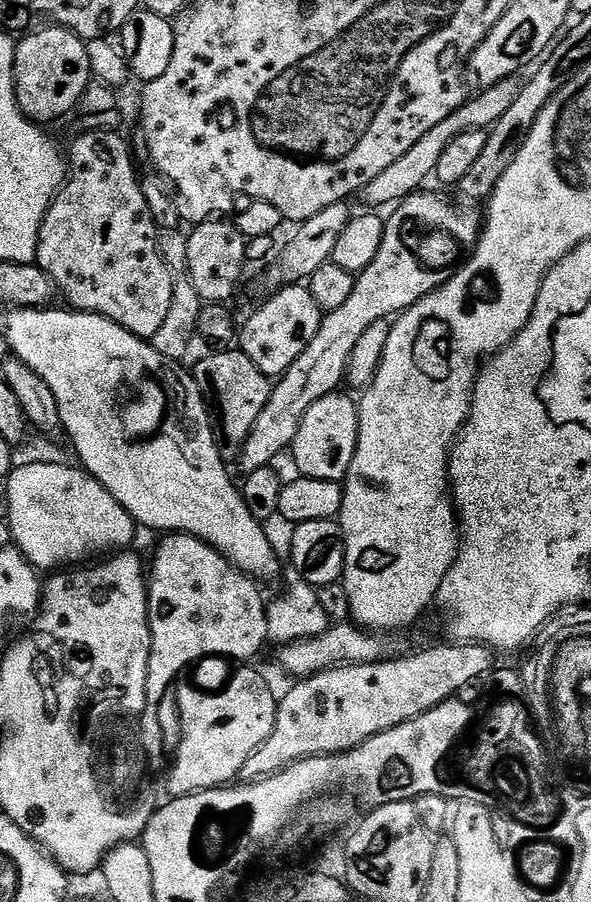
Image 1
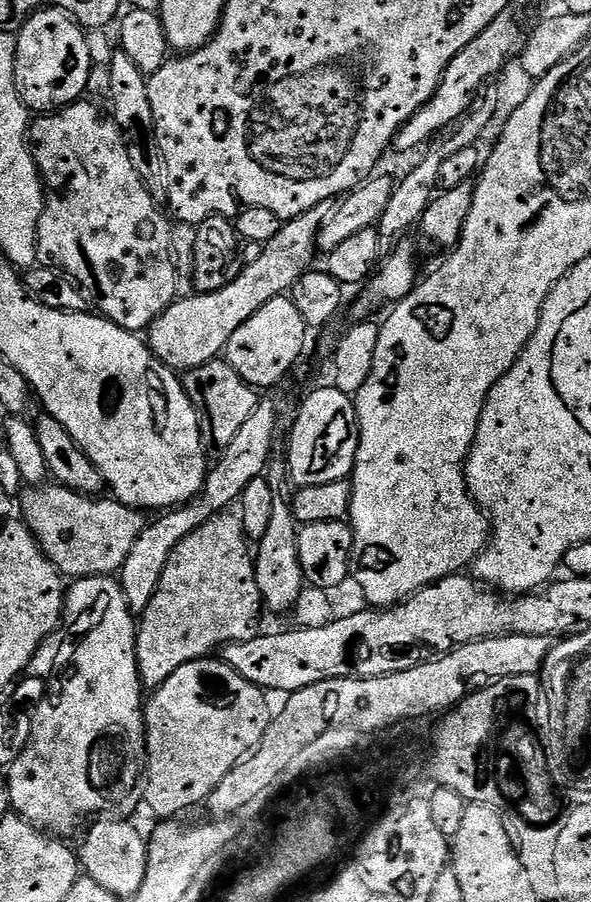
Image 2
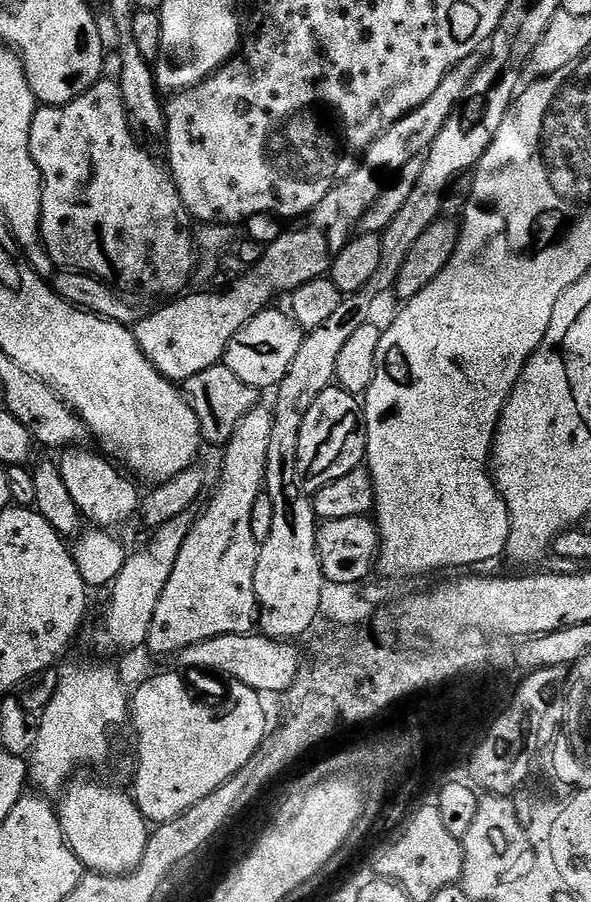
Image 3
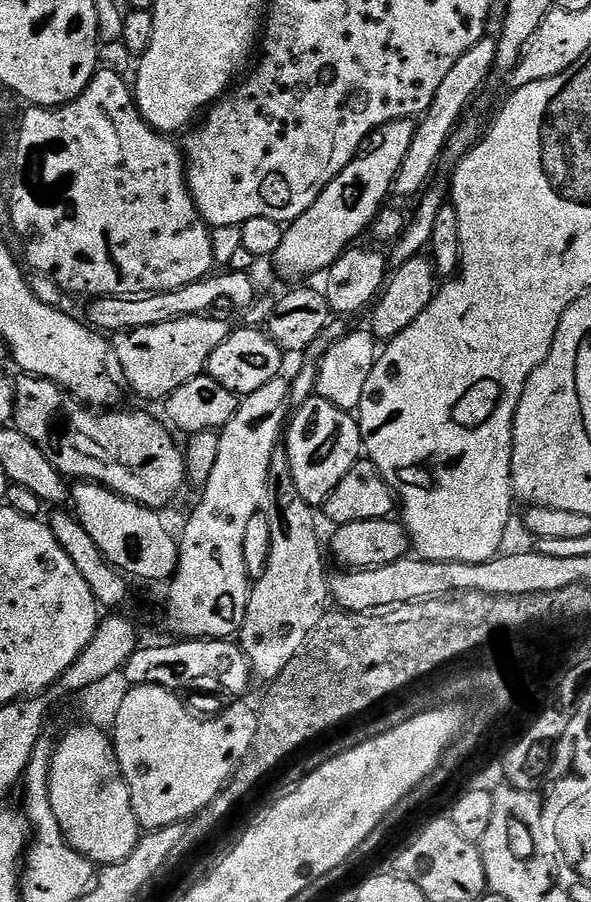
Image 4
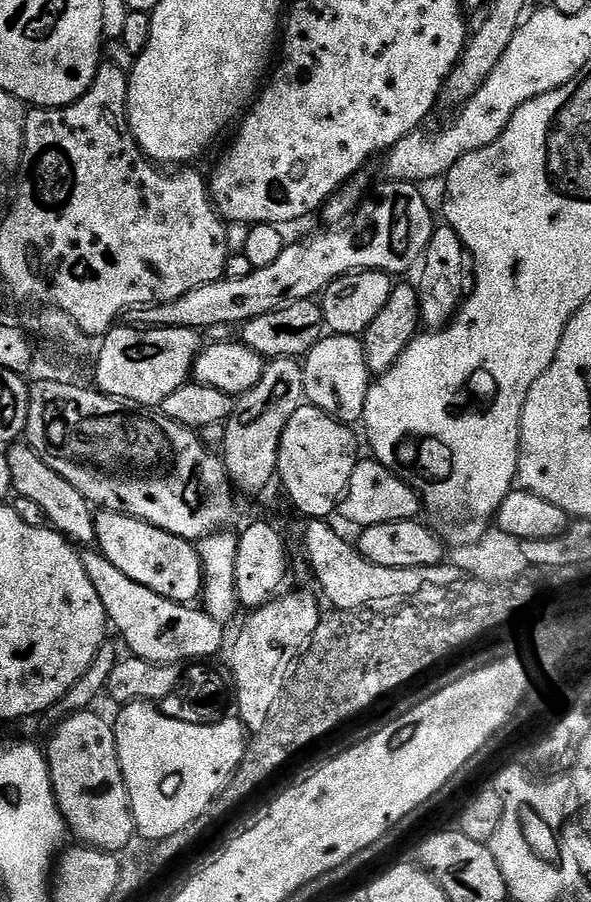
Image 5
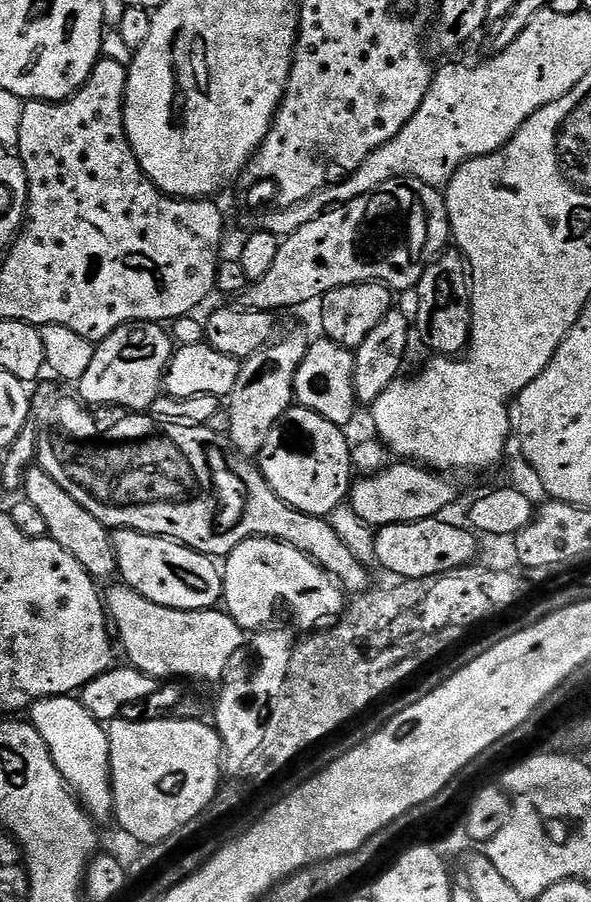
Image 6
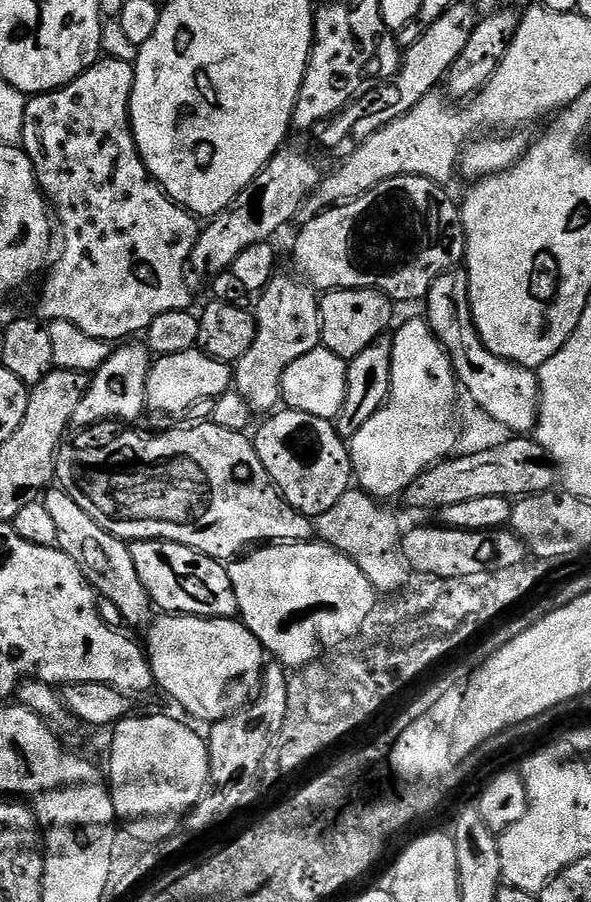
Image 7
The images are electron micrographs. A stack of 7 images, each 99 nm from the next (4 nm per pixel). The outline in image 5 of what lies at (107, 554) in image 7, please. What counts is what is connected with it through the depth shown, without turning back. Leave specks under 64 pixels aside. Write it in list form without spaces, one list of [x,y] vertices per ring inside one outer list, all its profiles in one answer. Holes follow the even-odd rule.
[[[16,442],[7,449],[8,465],[10,466],[10,478],[12,479],[11,491],[16,496],[30,498],[30,502],[36,503],[42,510],[45,521],[51,527],[55,528],[65,540],[73,545],[88,544],[84,546],[95,545],[96,542],[96,517],[94,515],[93,505],[89,504],[62,474],[55,470],[50,470],[42,458],[26,442]]]

